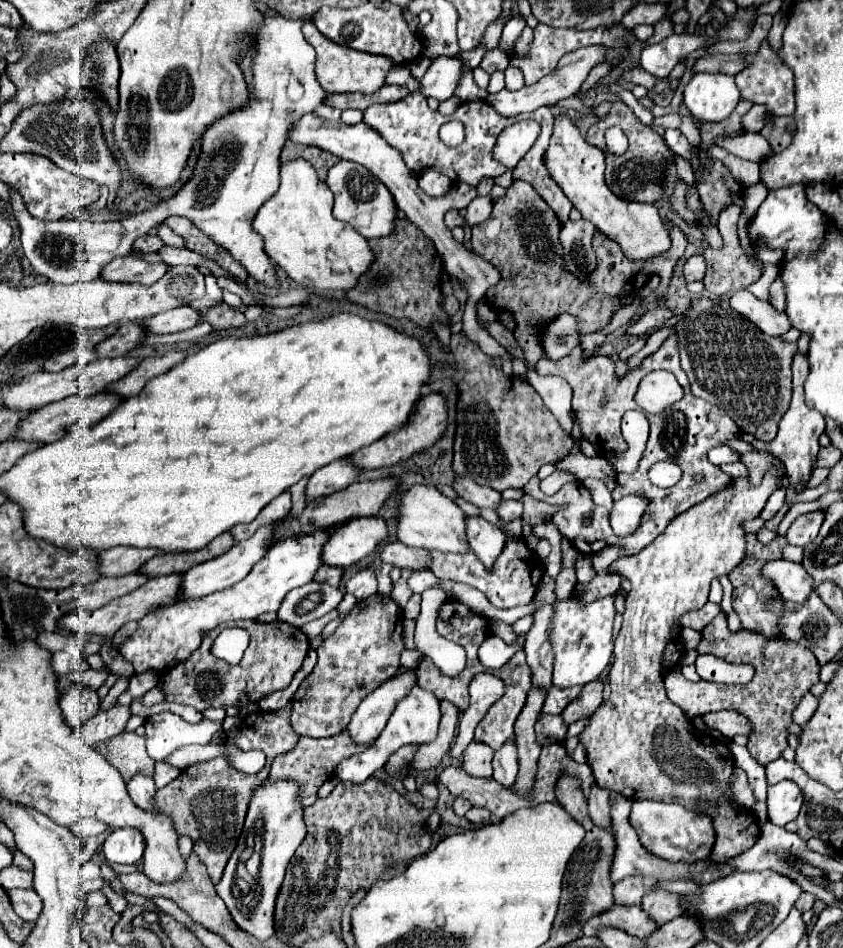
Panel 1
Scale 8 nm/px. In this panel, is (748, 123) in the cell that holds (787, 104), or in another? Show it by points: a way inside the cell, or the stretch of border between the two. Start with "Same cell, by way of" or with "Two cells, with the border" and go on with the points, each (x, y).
Two cells, with the border (754, 104), (761, 104), (767, 106), (768, 112), (770, 112), (770, 114), (772, 114), (773, 117)

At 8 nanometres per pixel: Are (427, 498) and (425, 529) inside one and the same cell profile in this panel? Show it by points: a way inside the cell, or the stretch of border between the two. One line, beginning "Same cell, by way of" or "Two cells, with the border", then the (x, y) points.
Same cell, by way of (430, 514)

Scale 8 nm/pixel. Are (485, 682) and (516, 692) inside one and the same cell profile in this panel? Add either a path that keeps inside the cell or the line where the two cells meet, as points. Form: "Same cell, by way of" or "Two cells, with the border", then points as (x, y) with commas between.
Two cells, with the border (473, 742), (476, 728), (481, 724), (485, 715), (487, 715), (489, 708), (499, 701), (506, 691), (505, 682), (490, 671)

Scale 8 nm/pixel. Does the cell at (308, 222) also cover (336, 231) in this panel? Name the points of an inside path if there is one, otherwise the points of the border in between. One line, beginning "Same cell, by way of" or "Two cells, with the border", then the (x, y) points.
Same cell, by way of (322, 227)

